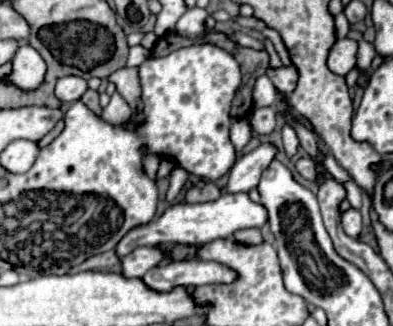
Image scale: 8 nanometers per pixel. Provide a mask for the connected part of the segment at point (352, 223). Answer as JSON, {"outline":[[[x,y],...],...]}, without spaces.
{"outline":[[[351,207],[351,209],[343,211],[341,219],[343,219],[343,231],[345,231],[349,237],[359,237],[359,233],[361,233],[361,229],[363,229],[363,225],[361,225],[361,213]]]}

